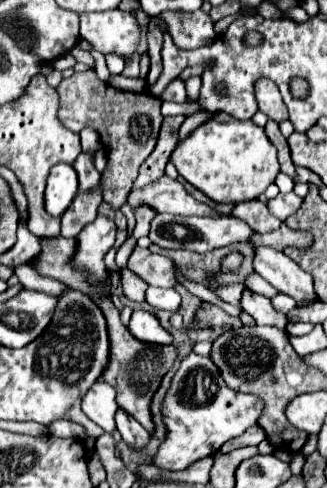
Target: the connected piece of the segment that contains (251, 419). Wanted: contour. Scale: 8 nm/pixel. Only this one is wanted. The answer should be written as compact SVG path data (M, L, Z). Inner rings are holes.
M194 352L188 354L182 360L180 370L174 374L172 384L162 402L162 420L166 426L166 436L154 454L154 464L158 468L184 470L188 464L192 464L200 458L212 456L224 442L240 436L244 430L254 426L262 412L262 406L264 404L258 396L240 394L240 392L230 390L224 384L220 370L214 366L214 362L208 356L198 356ZM188 374L200 374L200 378L188 376ZM188 384L196 386L194 394L190 398L196 398L198 404L194 404L190 400L188 400L188 404L180 402L180 392ZM200 392L202 392L202 398L198 398Z

